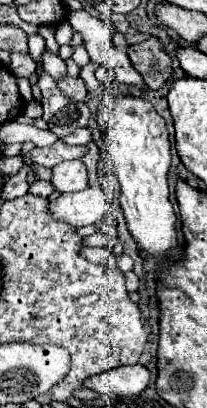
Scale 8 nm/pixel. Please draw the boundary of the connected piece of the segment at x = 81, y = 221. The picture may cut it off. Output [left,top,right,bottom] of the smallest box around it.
[49,186,109,226]

